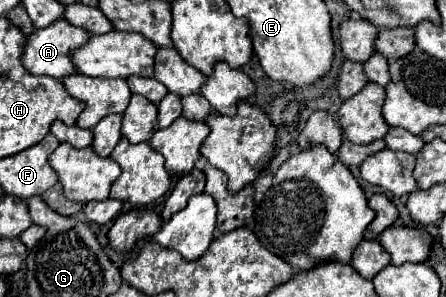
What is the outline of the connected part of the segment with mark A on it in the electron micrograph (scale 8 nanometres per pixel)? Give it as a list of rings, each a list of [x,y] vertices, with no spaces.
[[[57,20],[51,26],[43,30],[35,30],[25,44],[25,54],[23,54],[23,66],[37,76],[51,76],[51,78],[65,78],[75,72],[75,66],[71,62],[71,56],[77,48],[87,44],[89,32],[85,28],[77,28],[69,24],[67,20]]]

